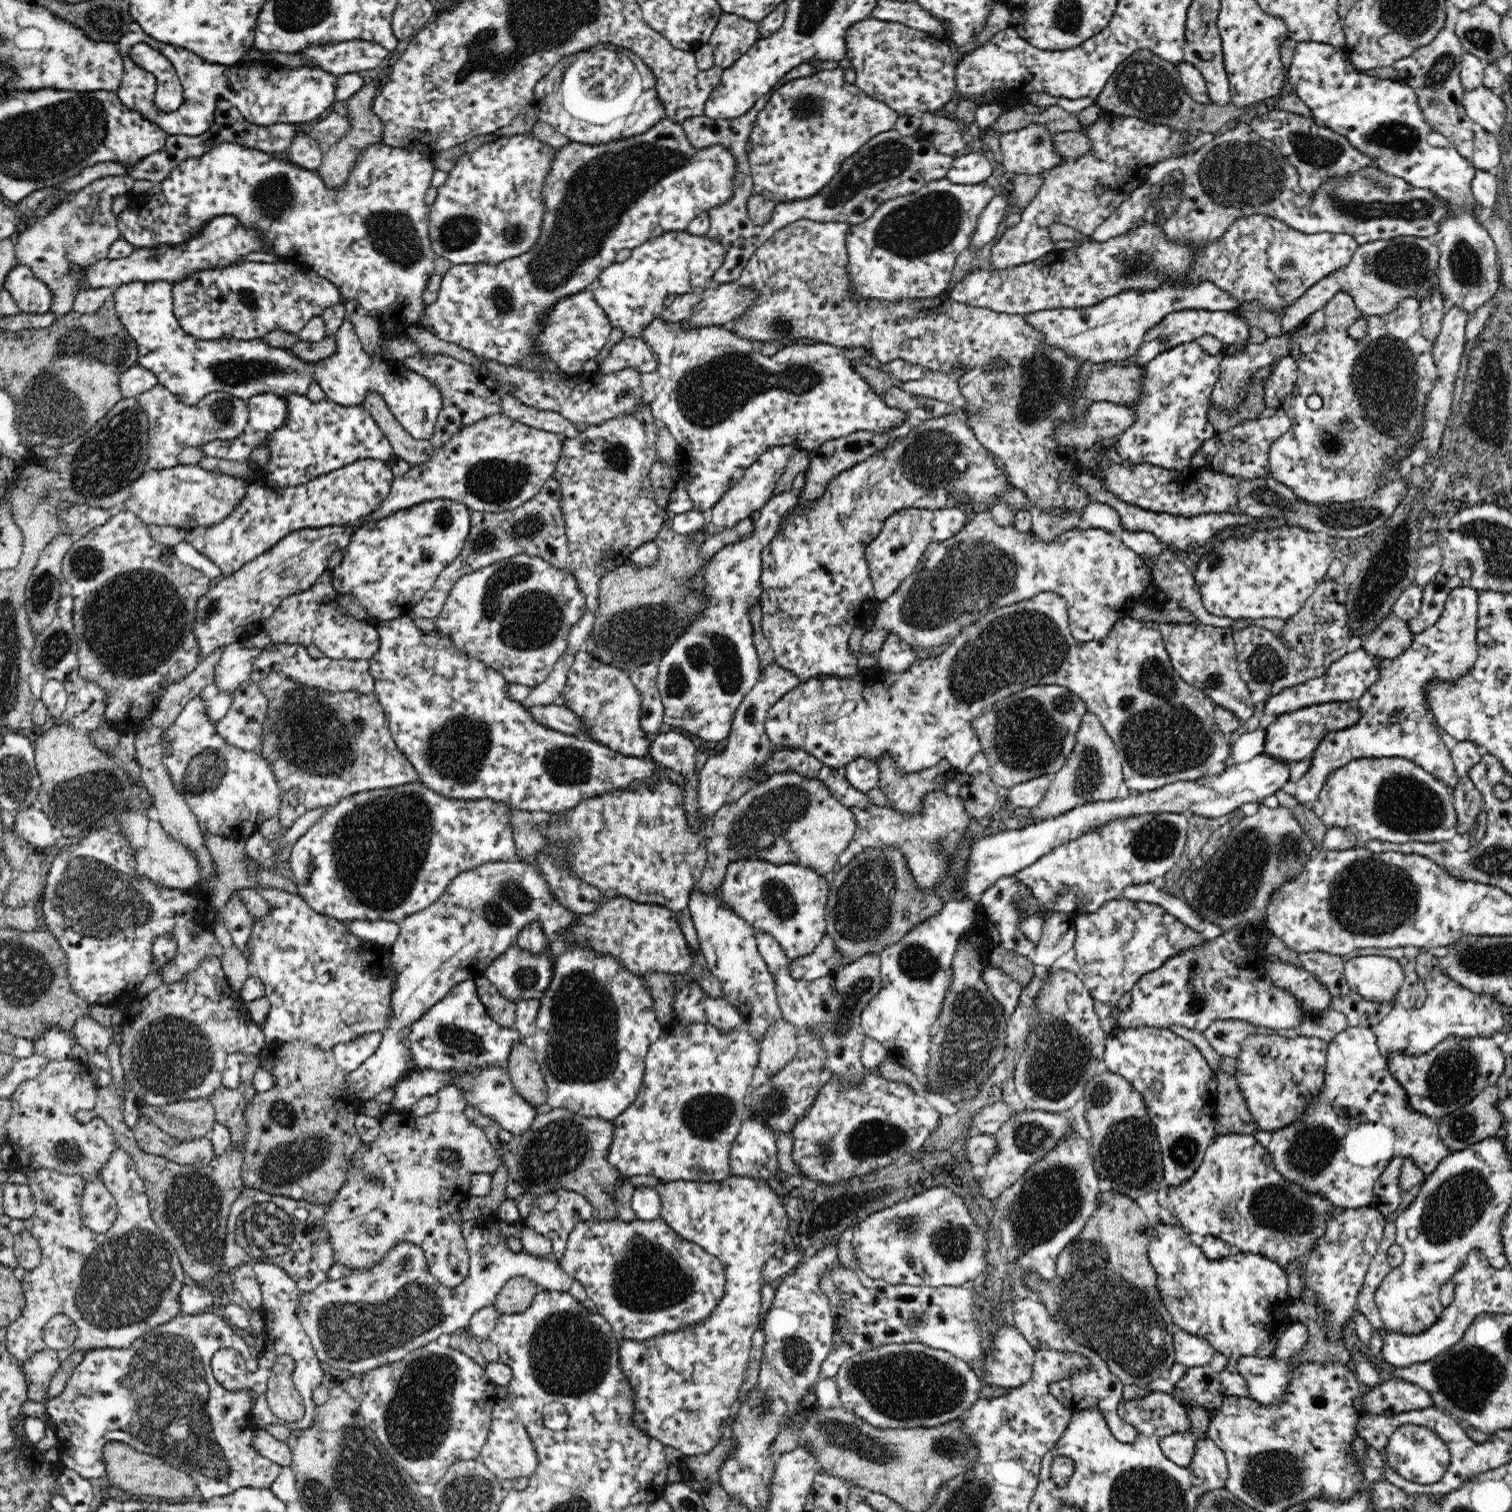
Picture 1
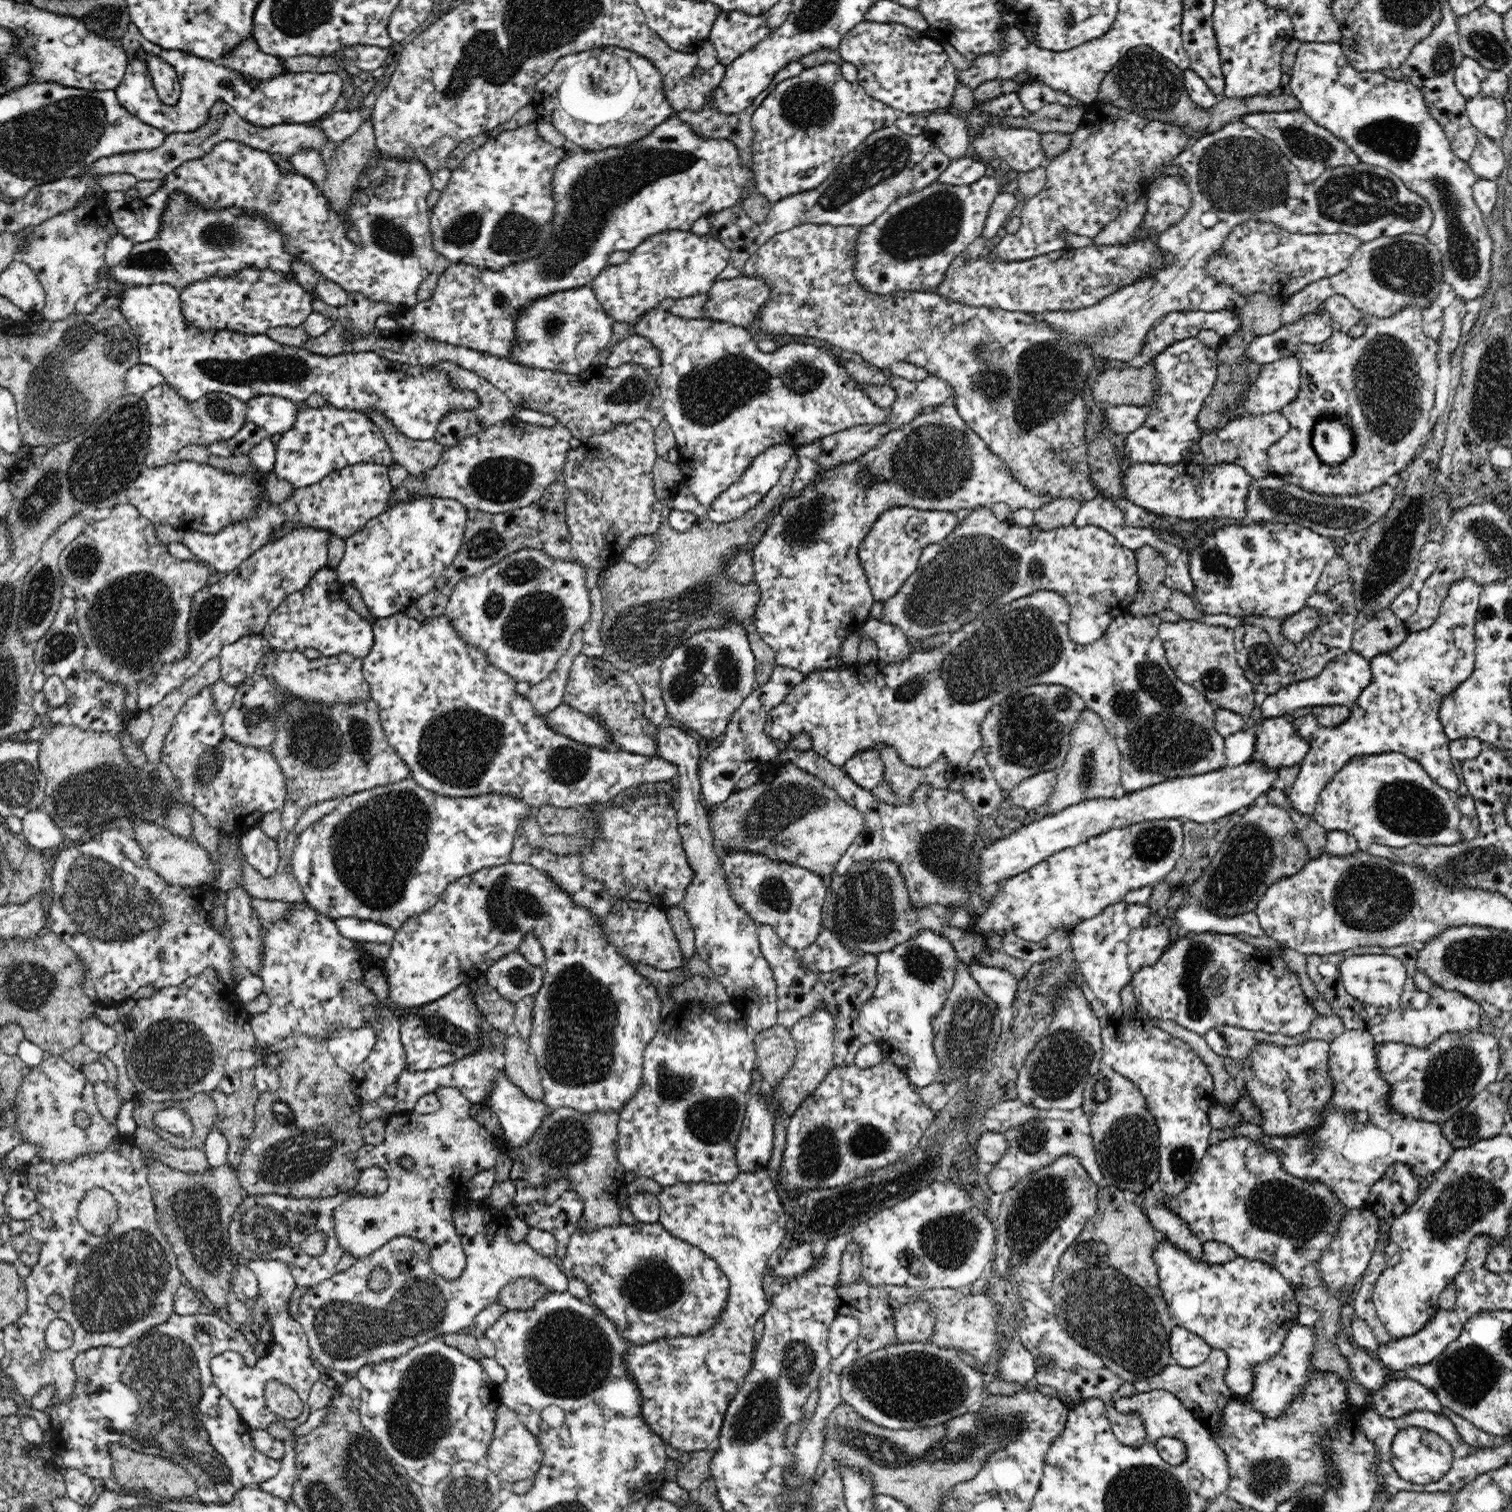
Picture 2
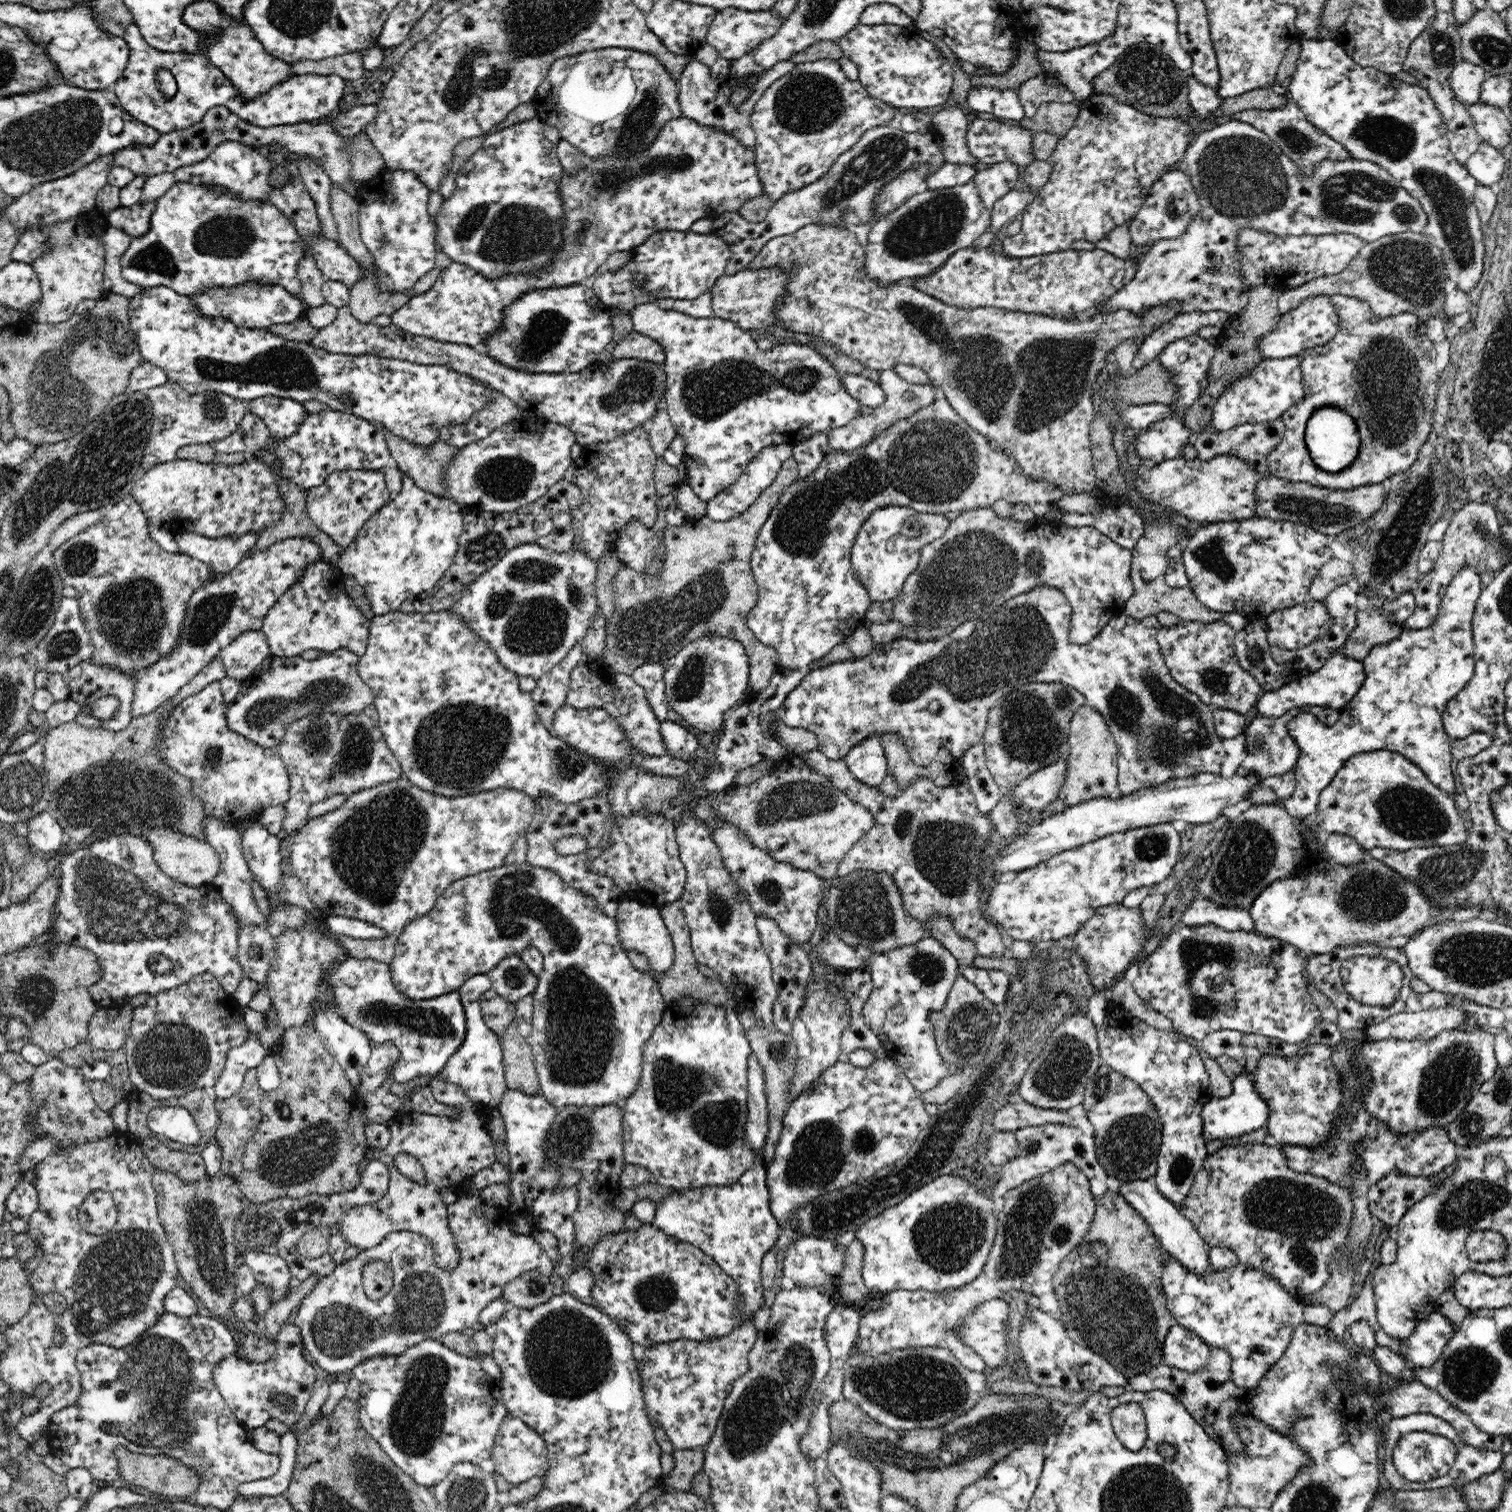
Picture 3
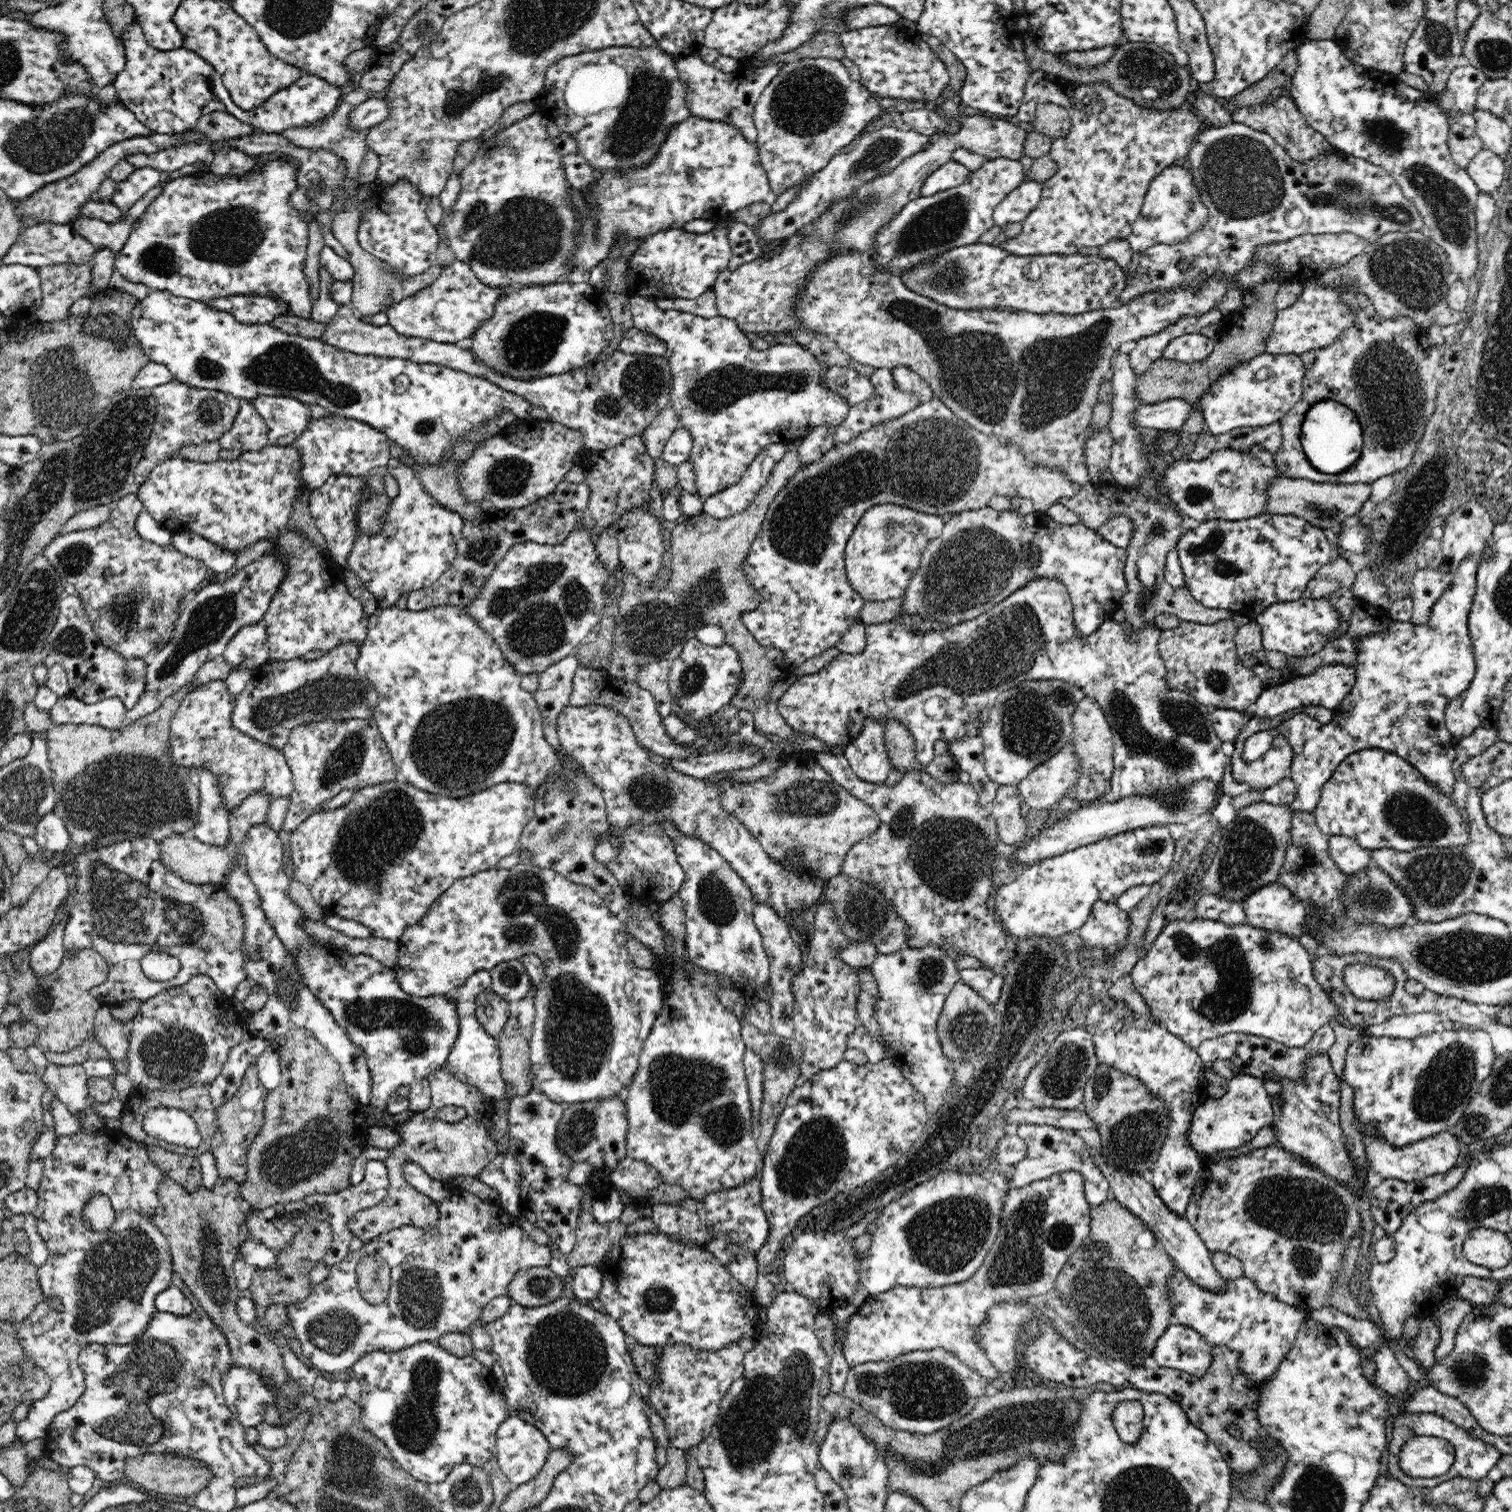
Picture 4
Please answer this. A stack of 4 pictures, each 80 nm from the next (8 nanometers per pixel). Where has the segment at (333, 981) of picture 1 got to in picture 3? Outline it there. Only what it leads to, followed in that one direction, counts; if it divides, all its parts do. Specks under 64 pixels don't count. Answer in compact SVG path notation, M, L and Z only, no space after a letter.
M314 925L307 929L286 929L285 932L275 938L275 941L277 942L277 953L275 954L275 962L271 964L270 970L267 972L266 987L273 1007L277 1010L278 1026L268 1031L261 1013L248 1006L244 1006L242 1010L244 1021L249 1030L257 1032L259 1040L267 1048L278 1043L286 1029L308 1026L312 1014L310 1002L314 998L328 1006L326 1002L330 1002L332 995L326 993L320 978L322 978L322 974L328 966L332 966L336 962L341 963L348 957L344 947L340 947L330 937L324 937L322 933L318 933L314 929Z

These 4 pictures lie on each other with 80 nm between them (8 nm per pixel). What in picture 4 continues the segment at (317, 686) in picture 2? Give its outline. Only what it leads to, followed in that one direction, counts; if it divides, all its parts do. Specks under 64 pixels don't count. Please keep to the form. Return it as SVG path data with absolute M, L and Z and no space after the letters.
M344 642L315 660L304 660L300 657L279 661L269 658L257 668L257 675L252 676L246 688L237 694L231 716L234 728L256 739L256 741L281 750L290 740L291 730L298 725L332 719L341 721L342 719L372 717L379 701L379 694L373 688L373 684L357 672L355 660L358 658L359 652L360 644Z

